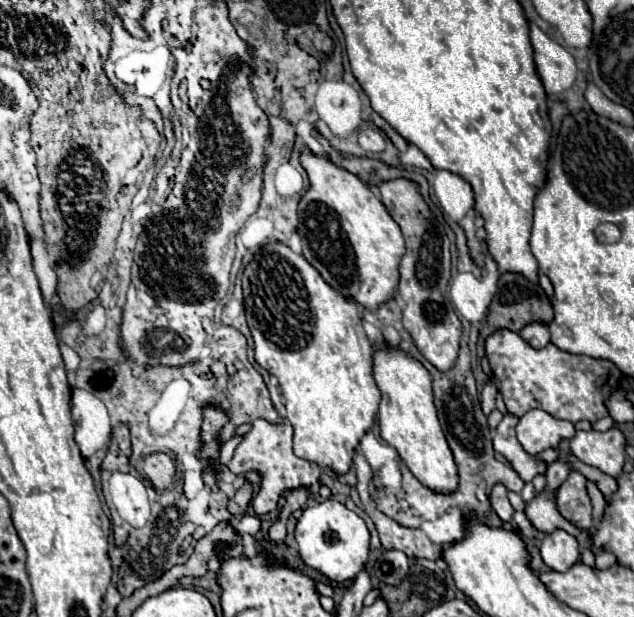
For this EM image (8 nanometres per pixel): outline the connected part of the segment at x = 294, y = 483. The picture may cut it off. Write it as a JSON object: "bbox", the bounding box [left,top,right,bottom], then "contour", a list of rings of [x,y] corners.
{"bbox":[227,419,321,515],"contour":[[[257,419],[257,421],[253,421],[253,429],[249,433],[245,433],[243,441],[237,445],[235,455],[227,465],[237,475],[247,473],[247,471],[261,473],[261,477],[263,477],[261,491],[253,499],[253,507],[255,507],[257,515],[273,511],[277,507],[277,501],[283,495],[283,491],[311,487],[311,485],[319,483],[321,467],[317,463],[309,463],[309,461],[297,457],[291,449],[291,437],[293,437],[291,423],[269,423],[269,421]]]}

